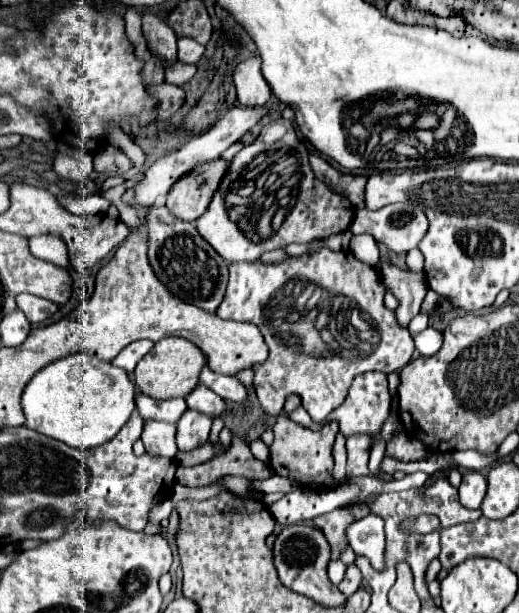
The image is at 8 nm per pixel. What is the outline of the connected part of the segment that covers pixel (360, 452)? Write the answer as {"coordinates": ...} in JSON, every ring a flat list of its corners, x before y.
{"coordinates":[[351,435,347,437,347,475,349,477,375,477,379,481,385,481,379,473,371,473,367,463,369,463,369,453,373,447,373,435]]}

